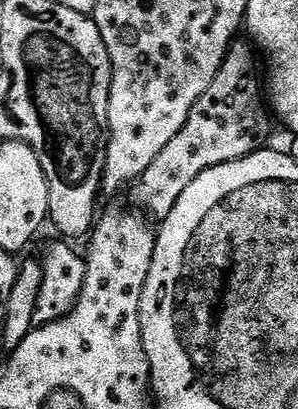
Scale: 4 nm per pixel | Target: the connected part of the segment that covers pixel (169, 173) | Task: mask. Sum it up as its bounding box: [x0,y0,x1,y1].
[133,39,272,218]

